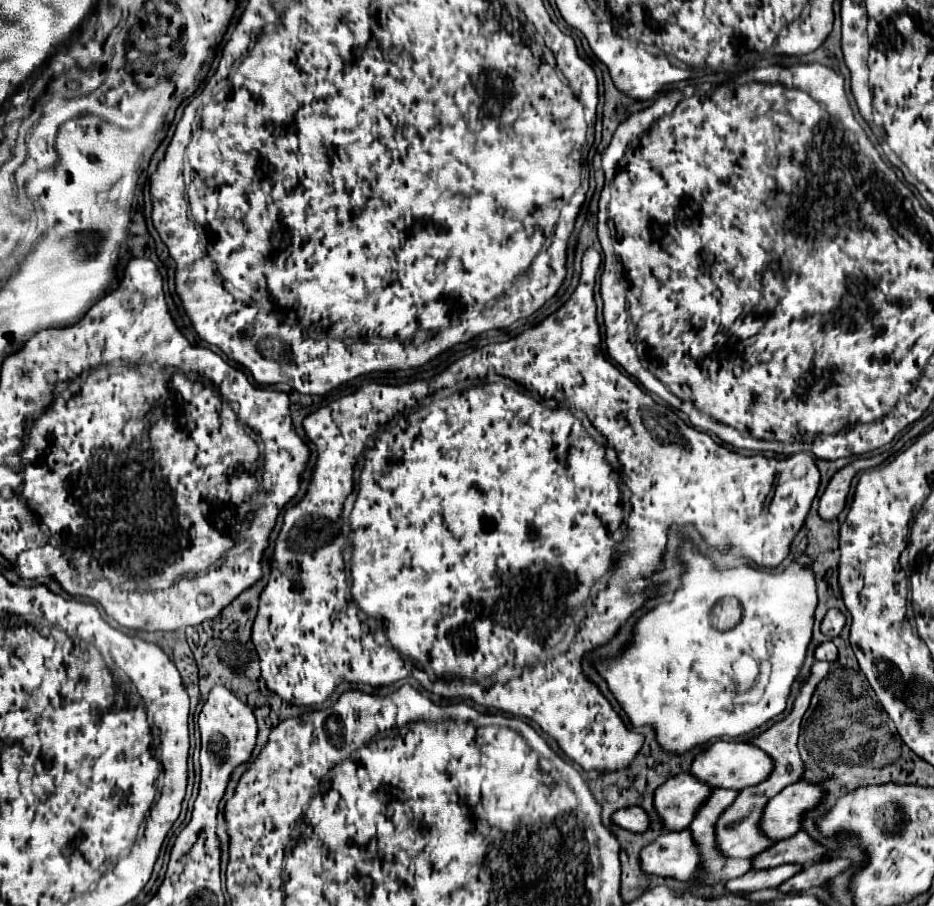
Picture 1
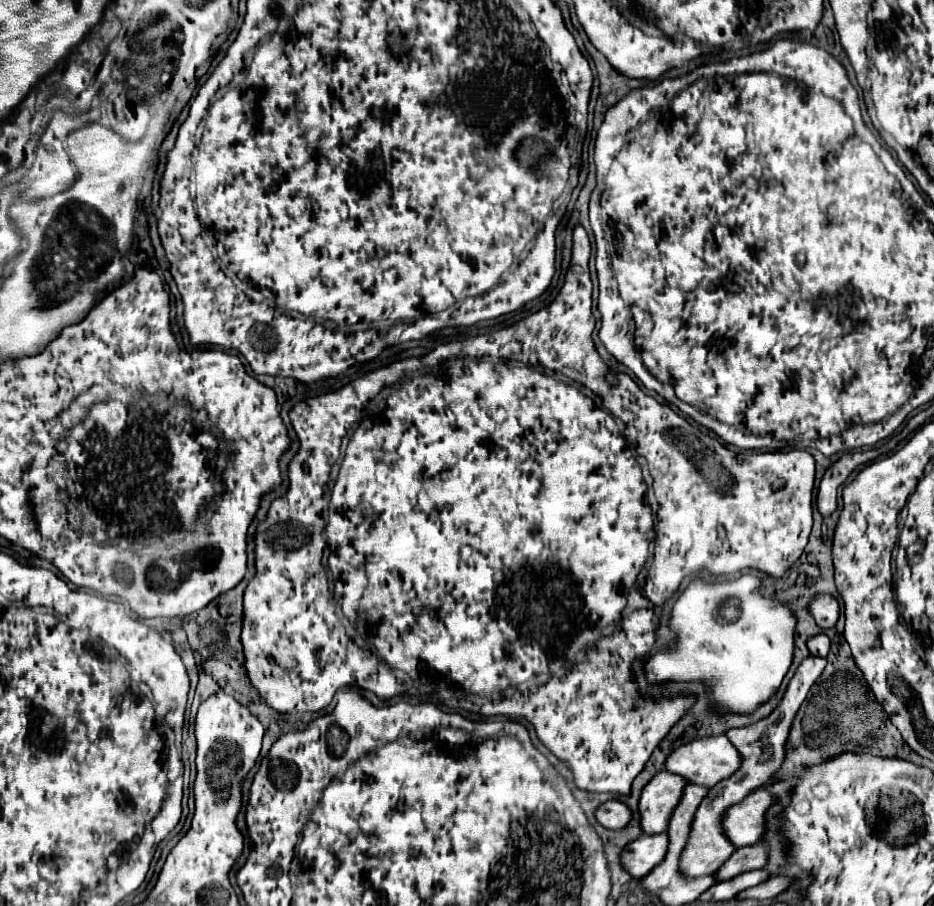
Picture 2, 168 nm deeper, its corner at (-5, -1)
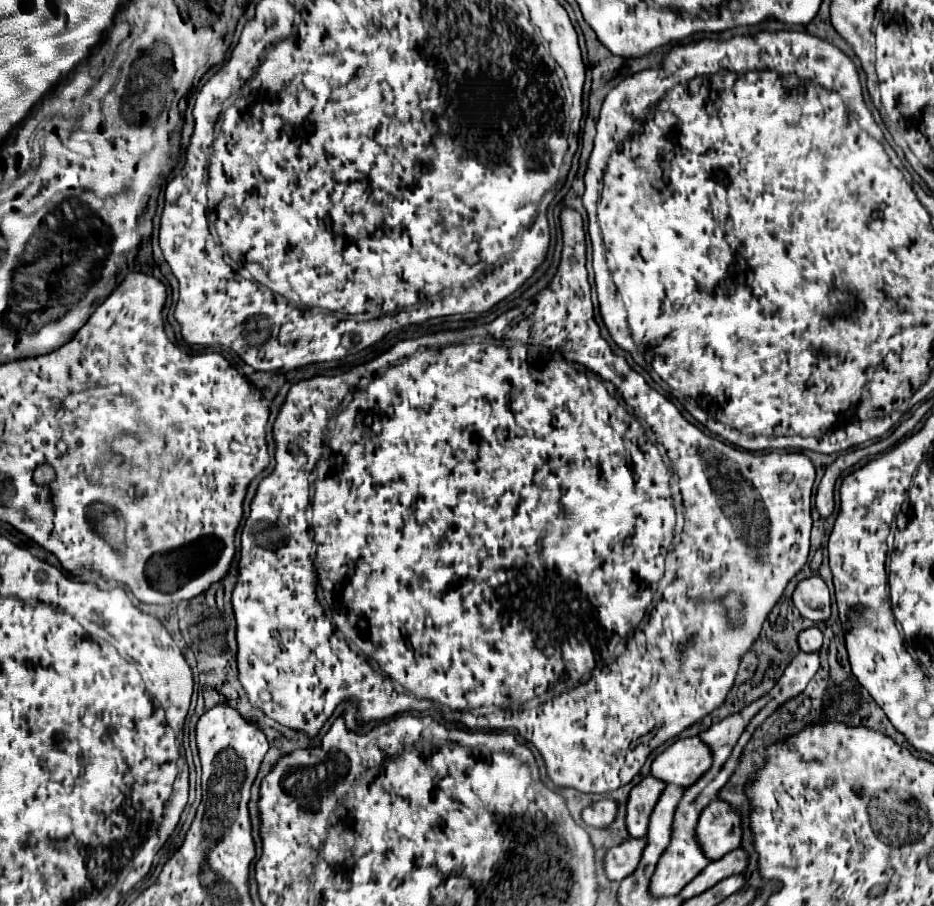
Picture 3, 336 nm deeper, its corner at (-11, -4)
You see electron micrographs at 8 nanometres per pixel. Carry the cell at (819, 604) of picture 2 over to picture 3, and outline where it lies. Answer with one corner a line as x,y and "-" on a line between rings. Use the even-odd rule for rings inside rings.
821,577
799,581
793,593
793,603
797,605
799,613
813,623
823,623
831,617
831,595

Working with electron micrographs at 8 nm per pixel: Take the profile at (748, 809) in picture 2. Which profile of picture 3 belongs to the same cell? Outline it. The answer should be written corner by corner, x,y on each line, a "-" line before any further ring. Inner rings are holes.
713,801
699,817
697,837
711,859
719,859
733,849
741,847
743,839
743,825
741,813
733,809
727,801

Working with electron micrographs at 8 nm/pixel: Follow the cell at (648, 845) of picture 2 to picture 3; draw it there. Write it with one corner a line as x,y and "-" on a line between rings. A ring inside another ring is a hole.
627,839
621,845
613,847
605,855
605,869
607,877
615,881
623,881
623,877
629,877
635,871
635,865
639,865
639,857
643,855
643,845
647,845
647,839

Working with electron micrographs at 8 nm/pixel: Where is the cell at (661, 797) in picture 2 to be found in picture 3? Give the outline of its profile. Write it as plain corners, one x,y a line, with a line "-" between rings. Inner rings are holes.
645,777
637,787
633,787
627,803
627,831
631,837
647,835
647,821
651,817
651,809
655,809
655,801
659,801
659,793
663,793
665,783
655,777

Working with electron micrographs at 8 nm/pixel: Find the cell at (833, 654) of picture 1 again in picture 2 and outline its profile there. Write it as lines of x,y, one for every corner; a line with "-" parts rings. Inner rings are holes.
817,634
817,636
811,636
809,640
807,640
807,648
809,648
809,652
813,654
813,656
821,656
821,658
825,658
827,654
829,654
829,638
825,636
825,634

